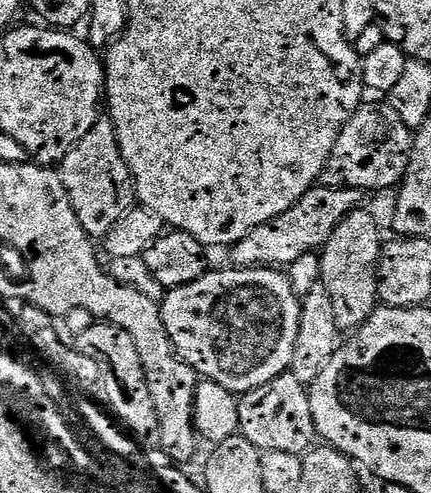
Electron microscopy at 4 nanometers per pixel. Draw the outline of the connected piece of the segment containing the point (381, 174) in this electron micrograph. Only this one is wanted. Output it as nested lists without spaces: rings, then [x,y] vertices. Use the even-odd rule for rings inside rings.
[[[363,103],[340,130],[336,146],[320,177],[321,183],[327,188],[357,188],[367,193],[382,192],[385,188],[397,189],[406,177],[413,144],[412,129],[389,103]]]

